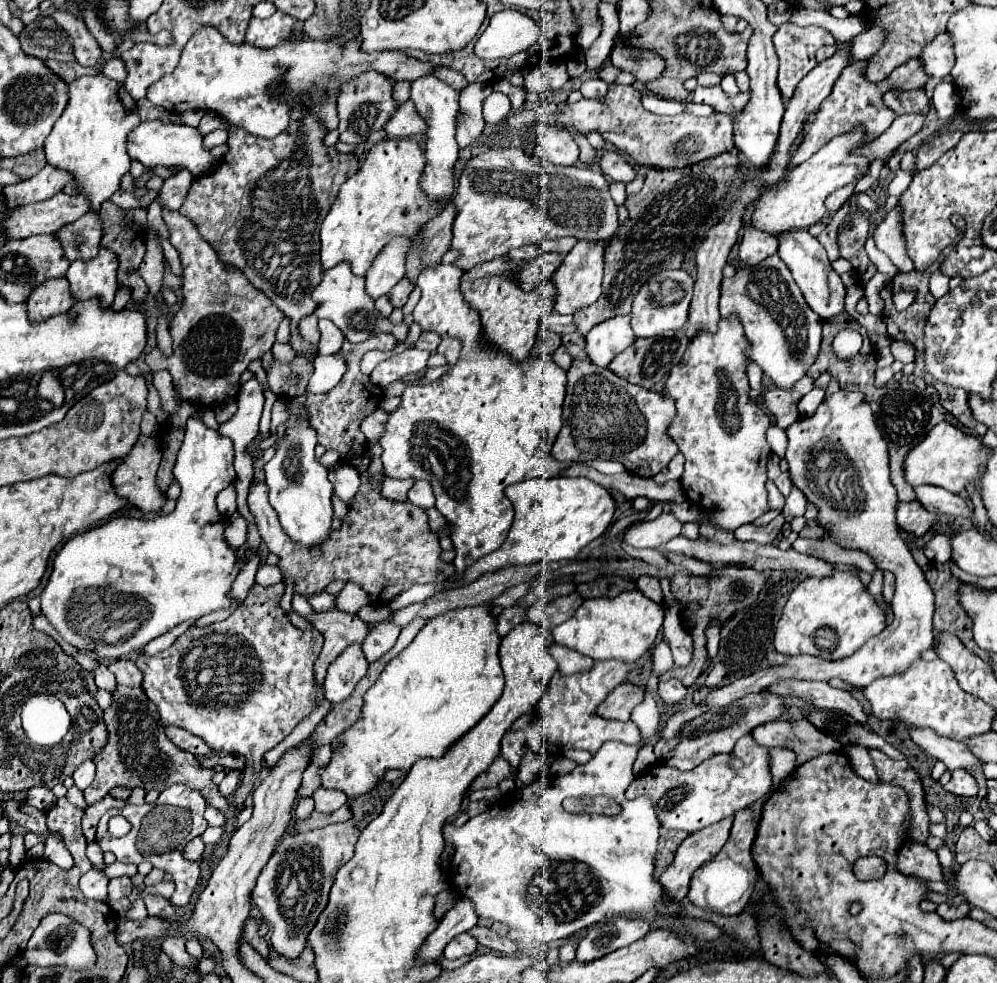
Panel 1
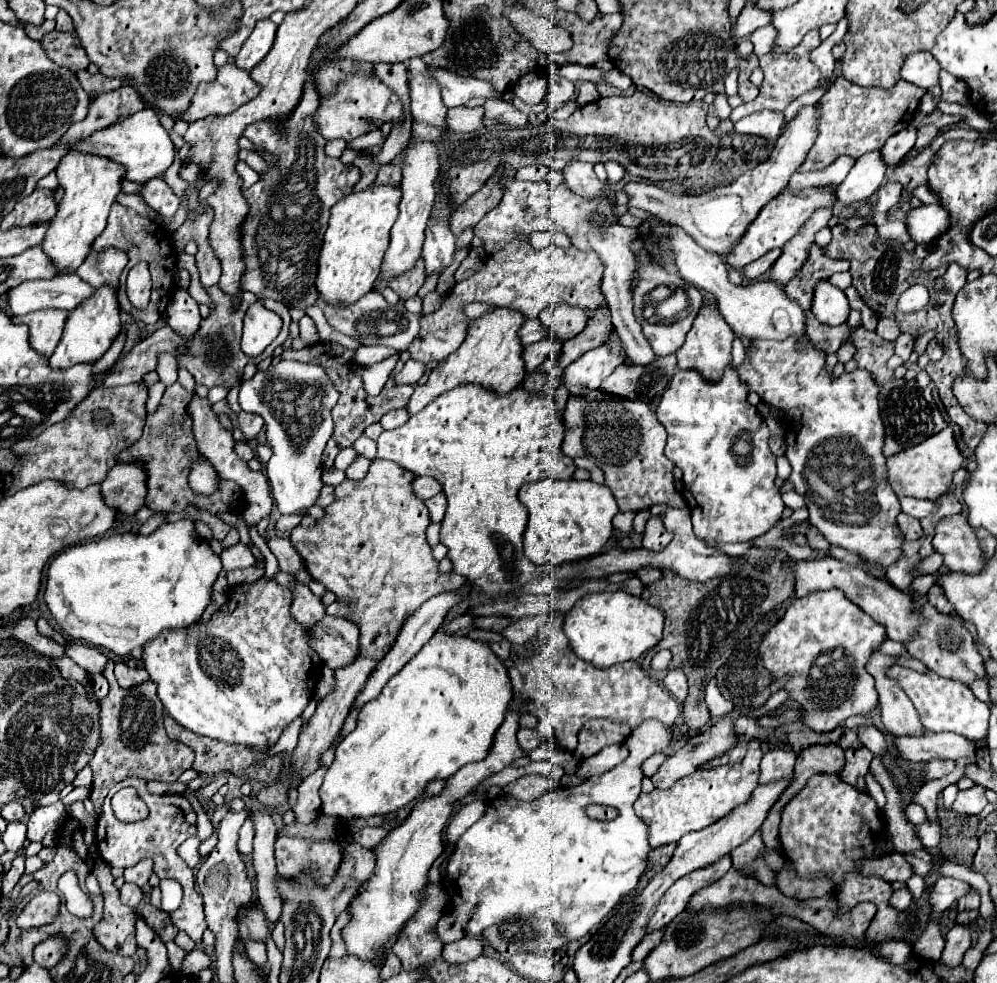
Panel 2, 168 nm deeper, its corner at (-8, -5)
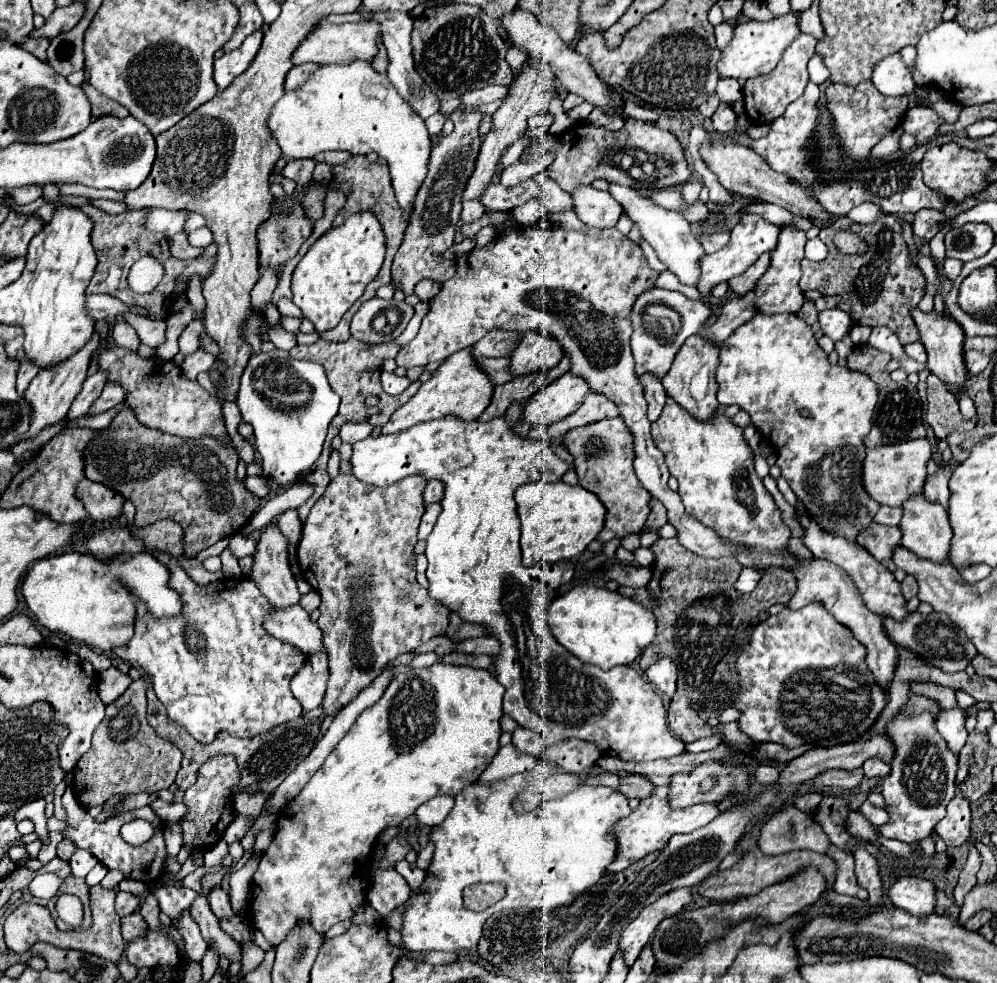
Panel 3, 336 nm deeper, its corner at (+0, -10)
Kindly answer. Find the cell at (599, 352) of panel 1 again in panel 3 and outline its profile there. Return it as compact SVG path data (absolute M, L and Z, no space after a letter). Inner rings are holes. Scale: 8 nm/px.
M571 372L539 390L525 406L525 420L535 426L549 426L583 404L583 396L589 392L589 384Z

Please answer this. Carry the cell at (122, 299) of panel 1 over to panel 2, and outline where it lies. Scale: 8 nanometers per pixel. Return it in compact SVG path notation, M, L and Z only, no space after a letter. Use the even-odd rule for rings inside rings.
M121 331L117 336L117 338L112 343L107 353L105 353L105 355L103 355L103 357L95 363L93 369L93 374L95 376L107 371L109 368L112 367L113 364L116 363L116 361L119 359L123 351L125 342L126 342L126 334L124 331Z

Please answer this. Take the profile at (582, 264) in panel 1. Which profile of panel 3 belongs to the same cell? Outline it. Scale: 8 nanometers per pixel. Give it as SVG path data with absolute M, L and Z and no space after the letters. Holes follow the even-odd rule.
M525 332L521 344L511 356L511 370L515 376L533 370L549 370L563 358L563 348L557 340L549 340L541 332Z

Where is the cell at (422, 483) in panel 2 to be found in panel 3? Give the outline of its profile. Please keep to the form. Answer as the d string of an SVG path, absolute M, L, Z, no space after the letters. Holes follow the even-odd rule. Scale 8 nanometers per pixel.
M429 480L425 490L423 490L423 500L425 500L425 506L433 504L433 502L439 502L443 498L443 484L439 480Z

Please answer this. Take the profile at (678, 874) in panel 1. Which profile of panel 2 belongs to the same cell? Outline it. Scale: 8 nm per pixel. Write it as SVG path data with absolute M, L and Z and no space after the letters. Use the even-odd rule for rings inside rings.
M731 857L717 861L713 867L705 867L701 871L693 871L685 877L681 877L677 883L673 883L673 887L669 887L669 891L661 897L657 911L653 913L653 919L649 919L647 923L647 933L659 931L665 925L669 925L681 911L685 911L685 907L689 905L689 899L703 889L709 883L719 881L729 869L733 867Z

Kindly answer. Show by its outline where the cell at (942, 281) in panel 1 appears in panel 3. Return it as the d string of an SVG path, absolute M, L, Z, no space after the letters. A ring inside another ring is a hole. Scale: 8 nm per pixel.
M947 258L947 260L945 260L945 264L943 264L943 272L945 272L945 276L947 276L949 280L955 280L955 278L959 278L961 270L963 270L963 262L961 262L961 260Z

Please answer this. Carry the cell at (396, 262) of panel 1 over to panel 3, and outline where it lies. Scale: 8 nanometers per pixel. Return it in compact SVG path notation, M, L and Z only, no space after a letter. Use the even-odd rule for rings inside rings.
M351 62L351 64L327 64L311 74L311 78L295 92L285 92L285 96L275 104L271 118L267 122L273 136L277 138L283 156L287 160L297 158L313 158L319 152L327 150L349 150L351 154L367 154L377 152L387 160L391 182L395 188L397 202L403 210L403 220L413 214L413 200L427 176L427 164L431 154L431 136L425 128L425 122L405 104L405 100L393 90L387 76L381 76L373 70L371 62Z

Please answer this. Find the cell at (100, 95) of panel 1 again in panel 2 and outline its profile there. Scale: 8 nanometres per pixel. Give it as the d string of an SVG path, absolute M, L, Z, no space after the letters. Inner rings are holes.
M69 151L55 171L65 195L57 205L55 217L49 221L49 229L41 247L59 273L75 273L87 259L93 241L105 229L109 209L121 191L123 175L117 163L109 163L109 159L97 159L97 155L81 155L77 151Z

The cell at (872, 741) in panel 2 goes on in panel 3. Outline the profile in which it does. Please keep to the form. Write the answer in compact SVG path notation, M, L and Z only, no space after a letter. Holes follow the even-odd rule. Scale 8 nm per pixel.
M865 760L865 764L863 764L863 772L869 778L883 778L889 774L889 770L891 768L885 766L885 762L881 762L881 760Z

